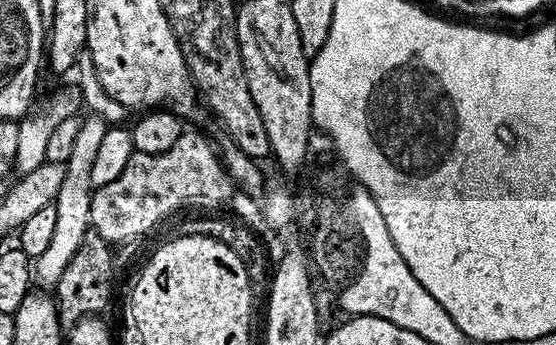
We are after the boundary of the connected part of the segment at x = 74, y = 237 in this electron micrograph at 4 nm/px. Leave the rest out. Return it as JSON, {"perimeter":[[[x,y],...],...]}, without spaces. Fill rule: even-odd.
{"perimeter":[[[96,115],[86,116],[81,121],[81,127],[75,145],[71,150],[69,160],[64,164],[65,175],[63,187],[59,187],[59,195],[55,202],[55,235],[47,246],[47,251],[35,259],[31,273],[34,278],[46,281],[49,287],[56,287],[59,283],[59,275],[71,263],[71,255],[79,249],[79,243],[90,230],[89,216],[91,215],[91,199],[93,198],[93,184],[91,183],[91,166],[95,164],[95,154],[99,151],[99,143],[103,143],[103,135],[107,128],[107,122]]]}

